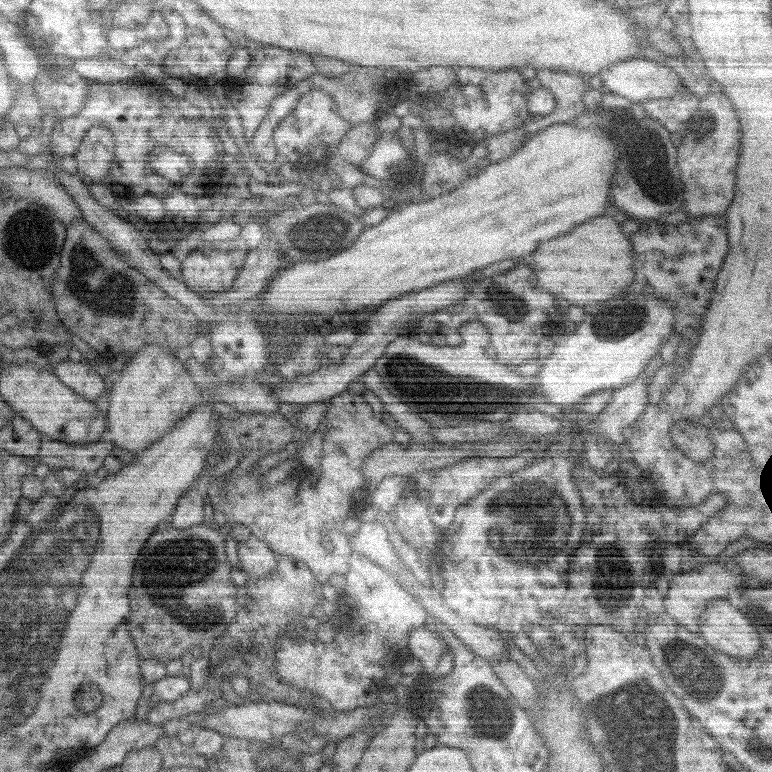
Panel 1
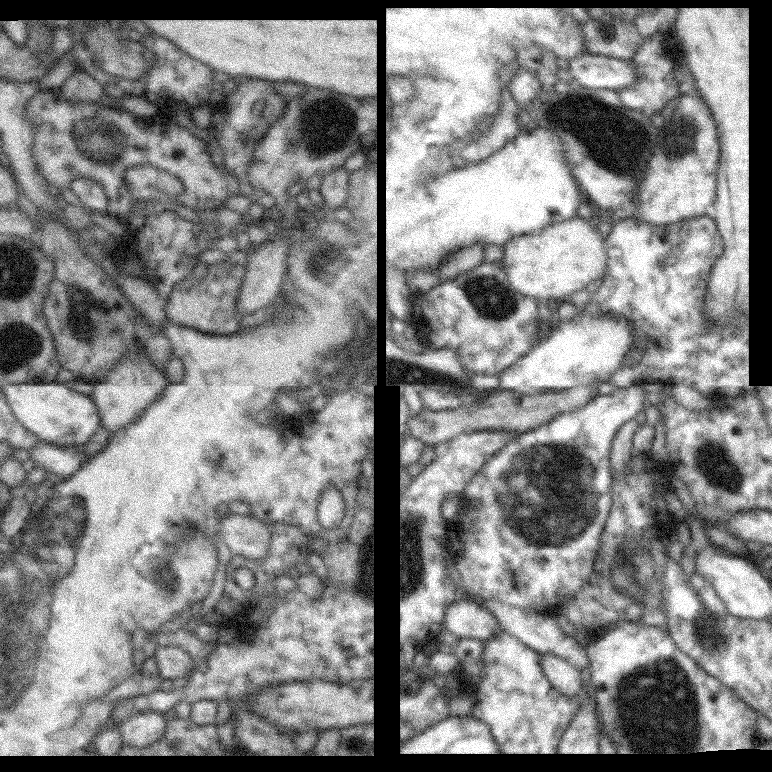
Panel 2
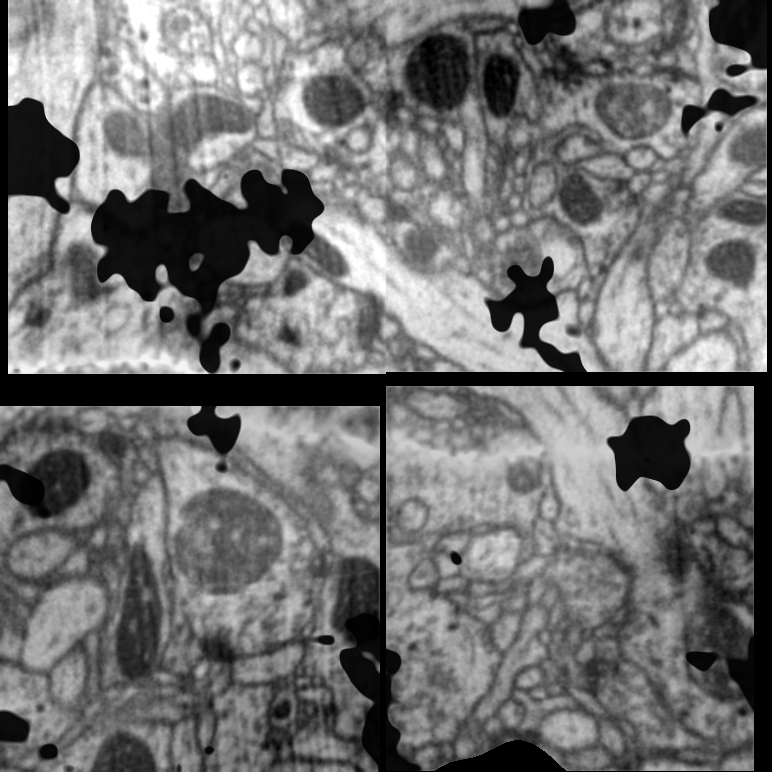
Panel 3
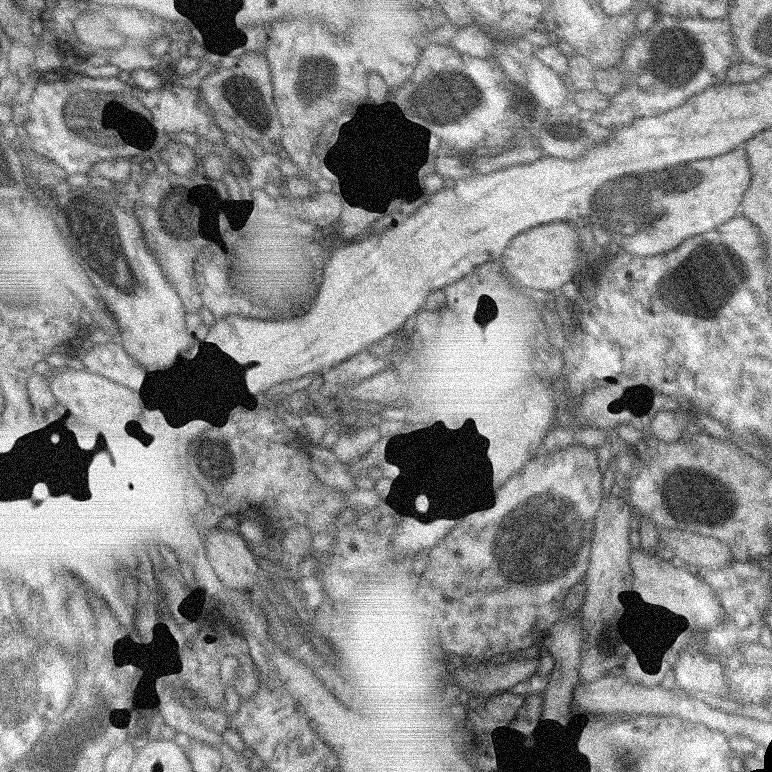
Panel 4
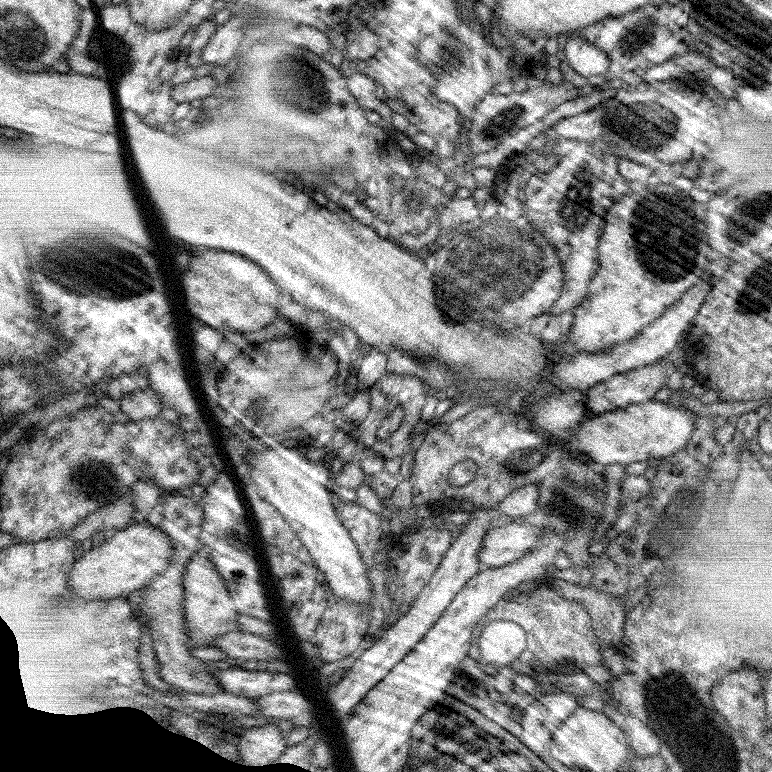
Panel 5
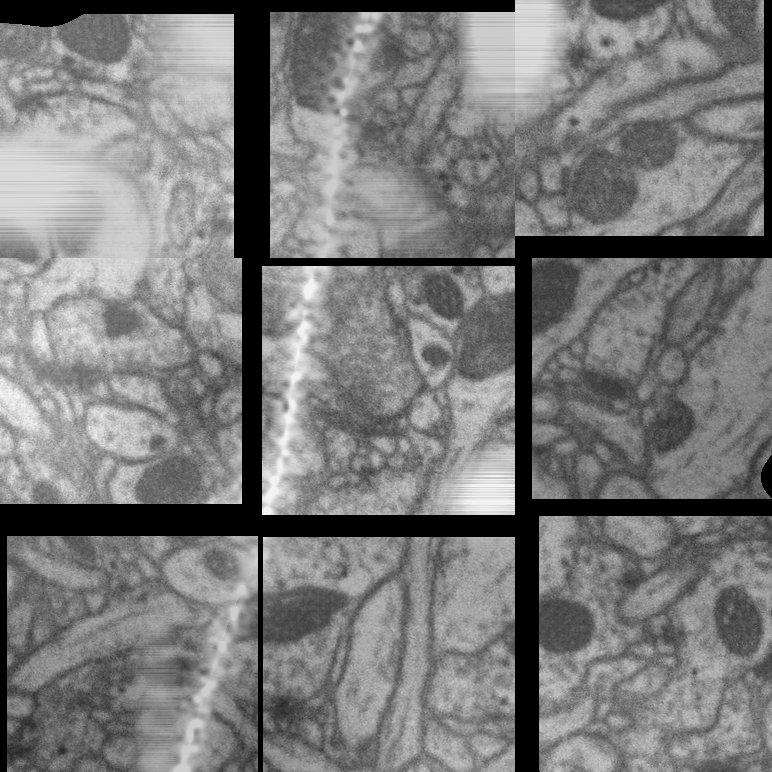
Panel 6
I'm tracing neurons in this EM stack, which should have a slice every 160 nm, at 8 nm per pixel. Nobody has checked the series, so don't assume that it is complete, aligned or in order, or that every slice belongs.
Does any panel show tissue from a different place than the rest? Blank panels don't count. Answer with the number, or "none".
none

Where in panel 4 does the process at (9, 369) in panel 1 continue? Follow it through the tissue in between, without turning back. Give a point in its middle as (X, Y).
(99, 404)

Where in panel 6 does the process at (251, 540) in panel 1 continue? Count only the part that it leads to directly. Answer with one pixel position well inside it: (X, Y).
(213, 574)

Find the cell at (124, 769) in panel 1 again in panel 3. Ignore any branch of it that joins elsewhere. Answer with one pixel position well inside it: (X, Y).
(569, 730)

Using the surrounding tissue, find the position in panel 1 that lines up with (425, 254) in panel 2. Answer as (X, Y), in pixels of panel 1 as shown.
(443, 258)

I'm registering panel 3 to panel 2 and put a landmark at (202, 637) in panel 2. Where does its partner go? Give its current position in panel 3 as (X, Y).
(519, 644)

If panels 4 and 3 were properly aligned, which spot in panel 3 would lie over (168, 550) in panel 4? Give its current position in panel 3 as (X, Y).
(569, 550)

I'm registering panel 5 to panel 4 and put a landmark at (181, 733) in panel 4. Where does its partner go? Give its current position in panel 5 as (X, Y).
(572, 701)

